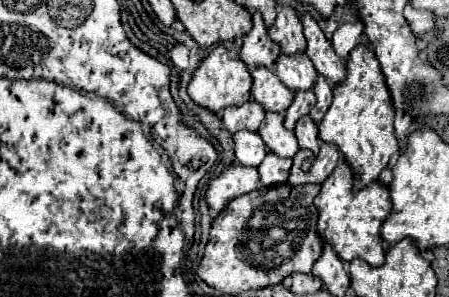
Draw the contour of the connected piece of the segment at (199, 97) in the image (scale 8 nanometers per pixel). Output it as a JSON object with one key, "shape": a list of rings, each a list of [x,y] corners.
{"shape":[[[217,46],[193,72],[187,94],[195,104],[217,114],[227,106],[241,106],[251,100],[251,74],[247,72],[247,66],[241,58],[229,58],[227,50],[223,46]]]}

